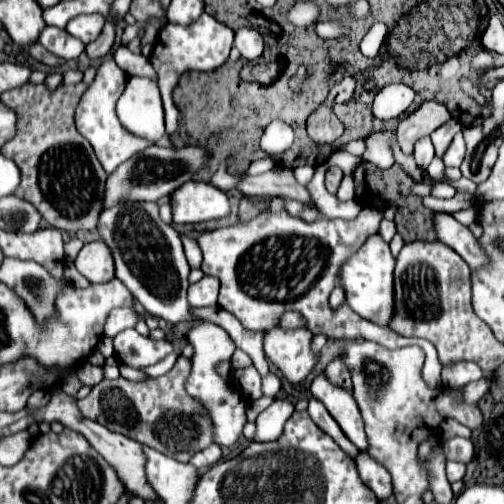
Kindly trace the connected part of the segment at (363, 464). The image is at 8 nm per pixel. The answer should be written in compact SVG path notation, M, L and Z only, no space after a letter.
M360 452L354 458L354 462L356 462L356 468L358 468L360 480L376 494L378 500L384 500L392 494L390 472L386 472L386 468L382 464L378 464L378 460L370 458L368 452Z

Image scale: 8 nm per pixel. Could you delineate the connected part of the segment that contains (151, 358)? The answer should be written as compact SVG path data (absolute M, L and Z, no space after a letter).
M128 328L128 330L122 330L120 334L116 334L114 350L122 364L132 366L136 370L144 370L144 368L160 362L170 352L174 352L174 346L170 340L144 338L134 328Z

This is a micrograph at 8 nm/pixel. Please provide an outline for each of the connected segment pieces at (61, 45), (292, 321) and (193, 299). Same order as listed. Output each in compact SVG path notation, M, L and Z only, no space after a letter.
M46 26L46 28L40 32L38 42L40 42L48 52L52 52L54 56L64 58L64 60L74 60L74 58L78 58L78 56L84 52L84 44L82 44L82 42L78 42L78 40L76 40L74 36L70 36L66 30L56 28L56 26Z
M286 312L286 314L280 316L278 328L292 328L292 330L296 330L296 328L306 328L306 320L304 320L304 316L298 314L298 312Z
M204 276L200 282L190 284L188 302L194 308L216 306L218 304L218 290L220 290L220 280L214 276Z

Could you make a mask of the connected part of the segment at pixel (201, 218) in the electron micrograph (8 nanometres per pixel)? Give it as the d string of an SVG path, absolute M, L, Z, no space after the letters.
M186 182L172 194L174 224L198 224L230 216L226 192L208 182Z

